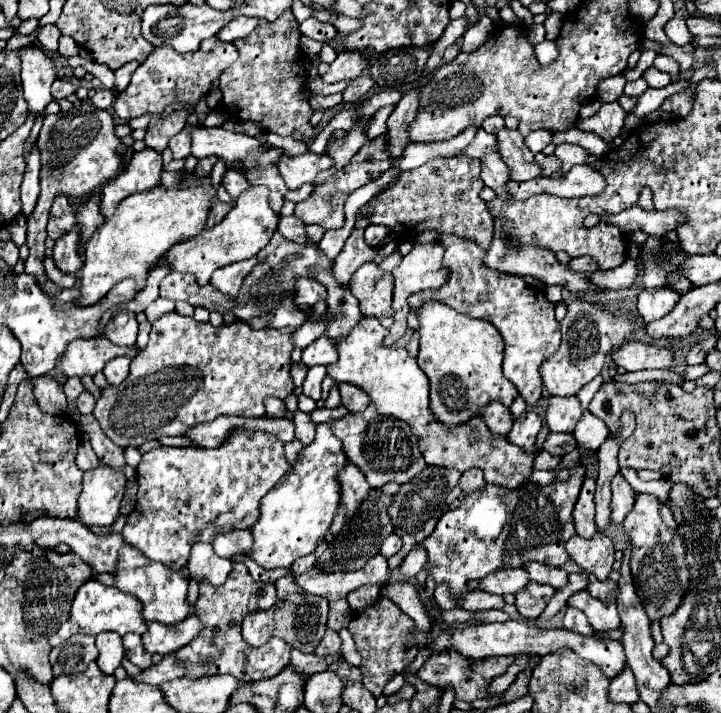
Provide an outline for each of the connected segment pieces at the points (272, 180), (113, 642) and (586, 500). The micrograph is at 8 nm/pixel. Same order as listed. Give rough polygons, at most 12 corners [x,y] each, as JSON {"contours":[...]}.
{"contours":[[[224,128],[192,130],[196,158],[242,160],[250,184],[264,184],[280,218],[284,180],[276,160],[284,150],[260,150],[260,140]],[[96,636],[96,660],[104,674],[114,674],[124,658],[122,636]],[[588,476],[574,506],[582,538],[598,532],[594,522],[596,480]]]}

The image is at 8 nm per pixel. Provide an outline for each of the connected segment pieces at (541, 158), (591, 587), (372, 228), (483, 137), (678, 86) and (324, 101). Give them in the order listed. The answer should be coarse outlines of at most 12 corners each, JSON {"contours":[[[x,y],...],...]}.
{"contours":[[[536,154],[542,176],[552,176],[560,168],[556,156]],[[588,574],[588,588],[592,596],[606,598],[608,592],[618,596],[618,584],[612,580],[600,582]],[[370,225],[364,231],[364,240],[375,248],[390,233],[383,225]],[[480,128],[474,142],[462,154],[480,158],[496,150],[496,136]],[[688,78],[664,88],[648,88],[632,114],[644,118],[666,98],[688,88]],[[342,94],[312,96],[314,110],[326,110],[342,102]]]}

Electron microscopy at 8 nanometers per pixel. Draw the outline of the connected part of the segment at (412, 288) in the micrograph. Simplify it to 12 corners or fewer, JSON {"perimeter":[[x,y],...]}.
{"perimeter":[[440,242],[414,244],[392,270],[392,346],[408,330],[408,296],[448,280]]}

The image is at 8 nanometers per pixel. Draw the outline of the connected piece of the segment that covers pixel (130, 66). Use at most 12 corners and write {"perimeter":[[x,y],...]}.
{"perimeter":[[128,62],[118,68],[114,90],[122,92],[130,84],[130,76],[138,62]]}

